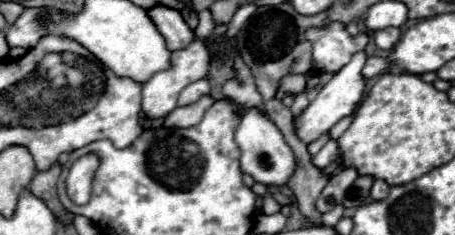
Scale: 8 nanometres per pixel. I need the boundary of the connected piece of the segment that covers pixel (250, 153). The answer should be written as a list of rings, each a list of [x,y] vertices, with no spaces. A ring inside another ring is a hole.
[[[249,108],[243,114],[235,130],[235,142],[241,148],[241,170],[251,174],[257,182],[263,182],[267,186],[281,186],[293,174],[295,156],[291,148],[285,144],[279,128],[269,120],[269,116],[261,108]]]

